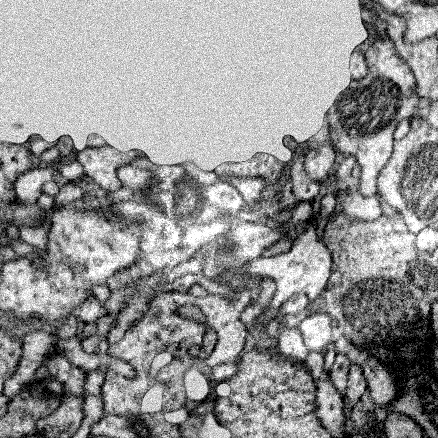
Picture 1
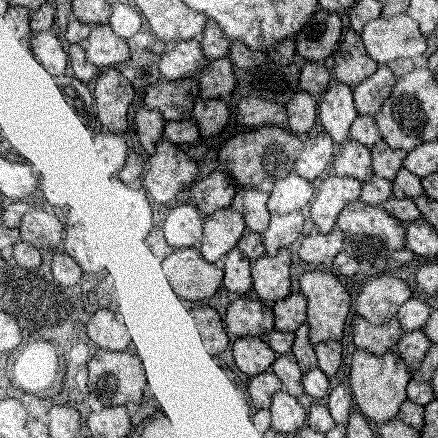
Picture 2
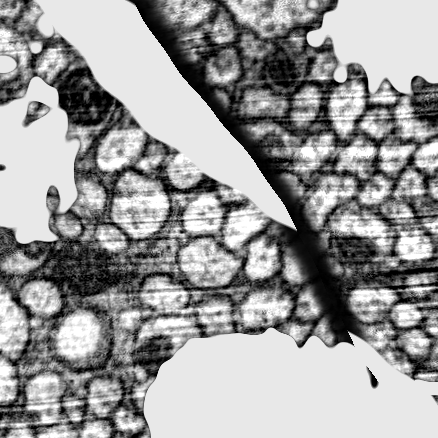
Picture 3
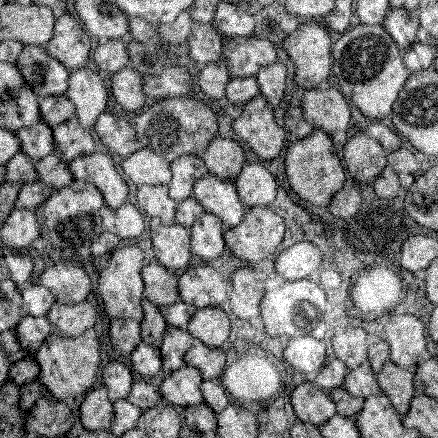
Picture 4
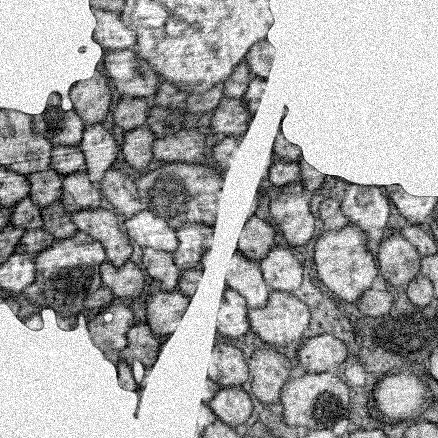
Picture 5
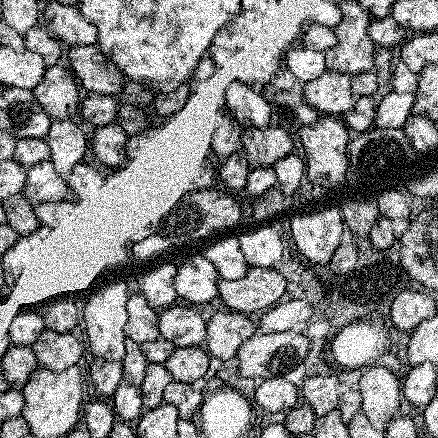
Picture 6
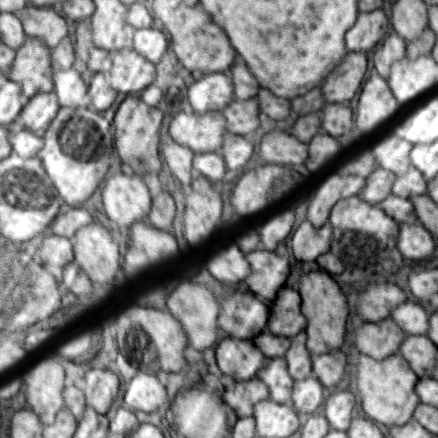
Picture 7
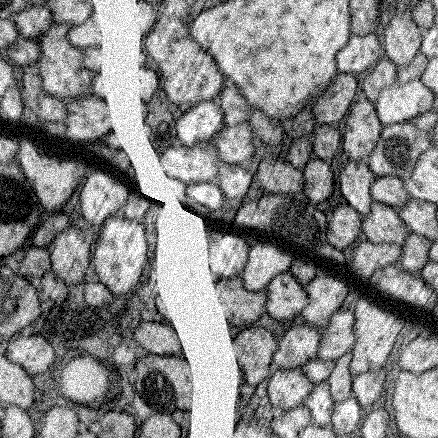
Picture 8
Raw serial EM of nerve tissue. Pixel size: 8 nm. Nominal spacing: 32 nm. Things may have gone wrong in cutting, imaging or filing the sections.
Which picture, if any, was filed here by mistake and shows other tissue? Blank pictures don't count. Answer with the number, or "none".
1

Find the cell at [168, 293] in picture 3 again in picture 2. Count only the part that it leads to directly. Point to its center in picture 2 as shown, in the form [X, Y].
[103, 329]

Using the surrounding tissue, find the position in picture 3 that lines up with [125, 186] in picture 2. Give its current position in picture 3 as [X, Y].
[140, 176]

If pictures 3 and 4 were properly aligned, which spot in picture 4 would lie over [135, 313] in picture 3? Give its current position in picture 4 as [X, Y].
[328, 276]

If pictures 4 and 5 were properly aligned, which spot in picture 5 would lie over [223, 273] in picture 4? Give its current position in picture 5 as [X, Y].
[248, 354]

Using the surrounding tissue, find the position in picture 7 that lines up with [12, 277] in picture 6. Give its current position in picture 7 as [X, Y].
[387, 241]

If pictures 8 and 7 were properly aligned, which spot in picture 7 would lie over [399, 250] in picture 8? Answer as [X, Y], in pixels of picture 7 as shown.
[363, 183]

